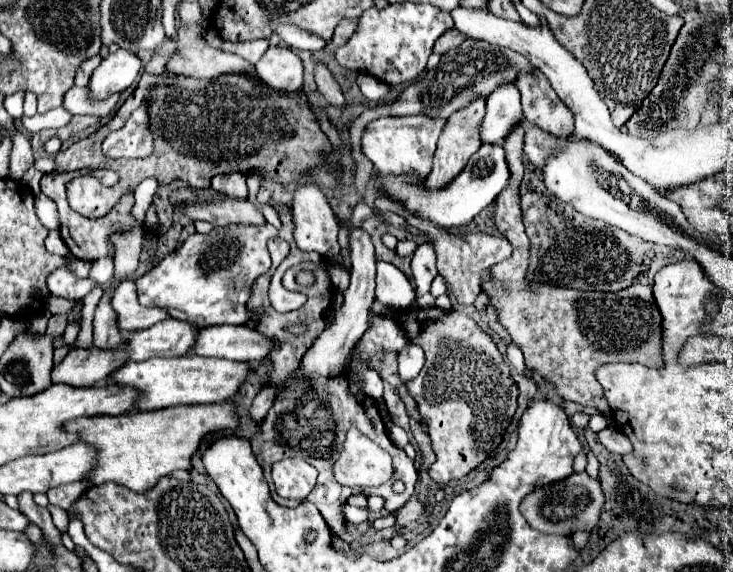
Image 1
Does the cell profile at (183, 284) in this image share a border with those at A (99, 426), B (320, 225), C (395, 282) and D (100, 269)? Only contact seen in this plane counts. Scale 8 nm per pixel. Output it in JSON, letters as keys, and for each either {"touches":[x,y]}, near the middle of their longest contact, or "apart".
{"A":"apart","B":{"touches":[292,228]},"C":"apart","D":"apart"}

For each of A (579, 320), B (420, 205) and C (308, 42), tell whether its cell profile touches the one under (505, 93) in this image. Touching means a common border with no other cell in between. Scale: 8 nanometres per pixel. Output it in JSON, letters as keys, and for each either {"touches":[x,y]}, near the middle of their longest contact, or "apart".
{"A":{"touches":[510,132]},"B":{"touches":[492,143]},"C":"apart"}

